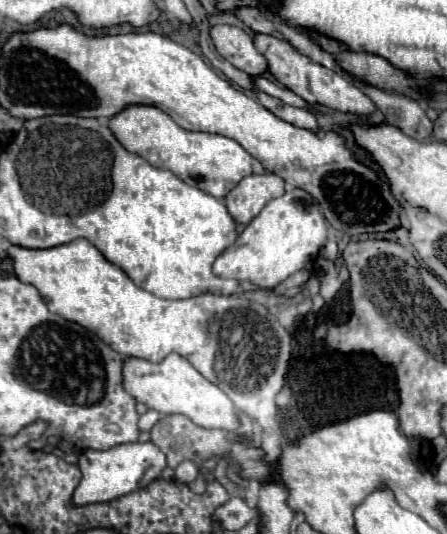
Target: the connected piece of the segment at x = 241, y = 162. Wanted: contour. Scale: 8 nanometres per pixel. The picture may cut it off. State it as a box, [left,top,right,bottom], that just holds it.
[109,104,265,198]

